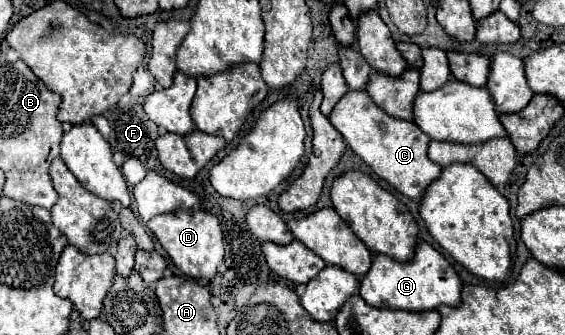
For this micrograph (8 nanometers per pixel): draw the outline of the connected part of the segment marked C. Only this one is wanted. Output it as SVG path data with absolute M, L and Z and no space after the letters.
M347 91L339 99L335 109L331 111L329 121L343 135L345 143L381 179L385 179L389 185L393 185L399 193L403 193L407 197L419 199L423 195L423 191L427 189L427 185L431 181L435 181L439 177L439 173L441 173L441 167L435 165L427 157L427 145L429 145L431 139L413 121L395 119L395 117L387 115L383 109L379 109L371 101L371 97L365 91L363 93Z

